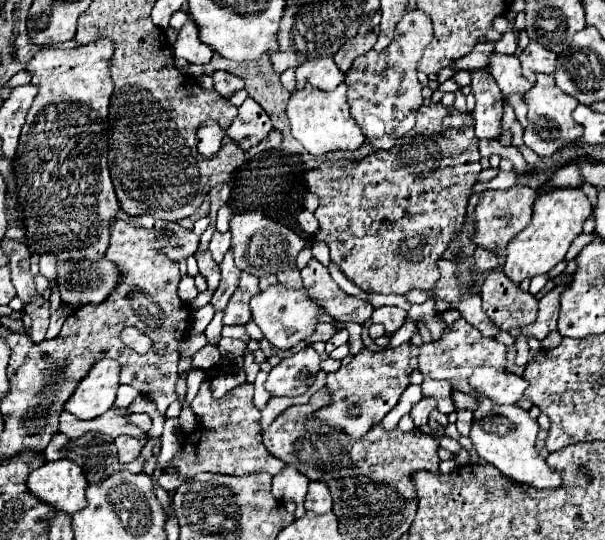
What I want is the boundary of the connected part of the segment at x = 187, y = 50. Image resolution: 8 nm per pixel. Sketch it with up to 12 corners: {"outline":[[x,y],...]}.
{"outline":[[192,18],[180,28],[174,44],[176,58],[190,64],[208,64],[208,48]]}

